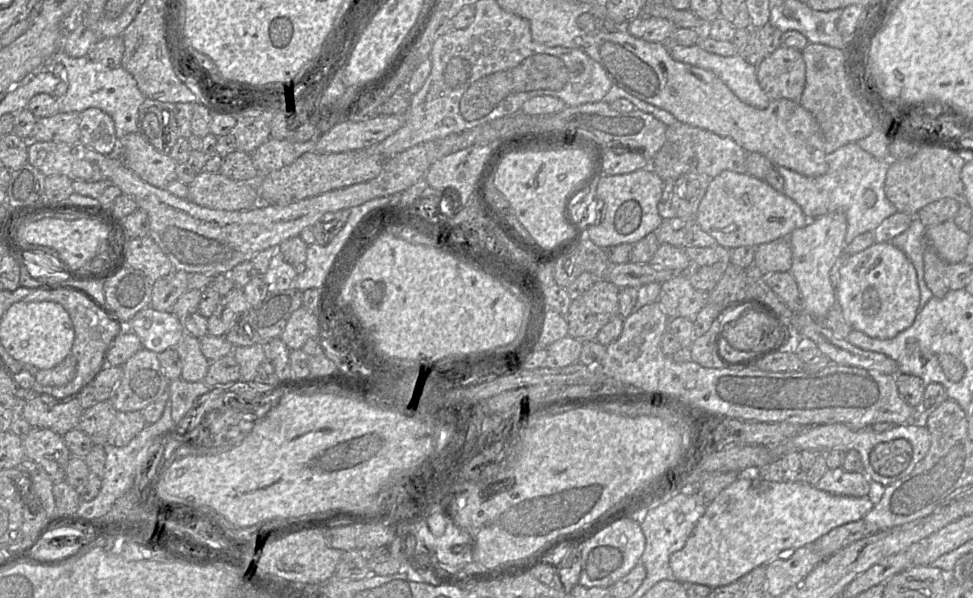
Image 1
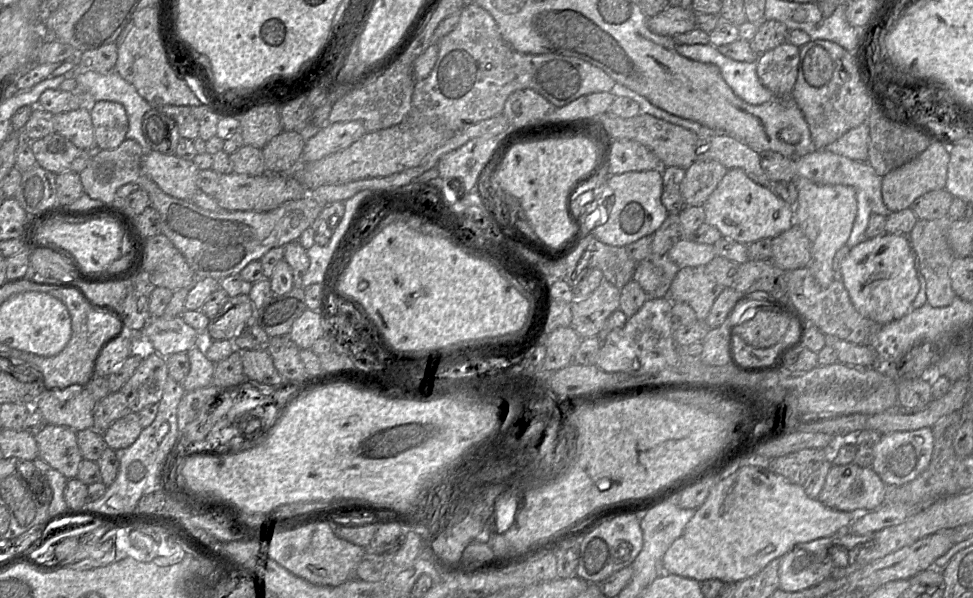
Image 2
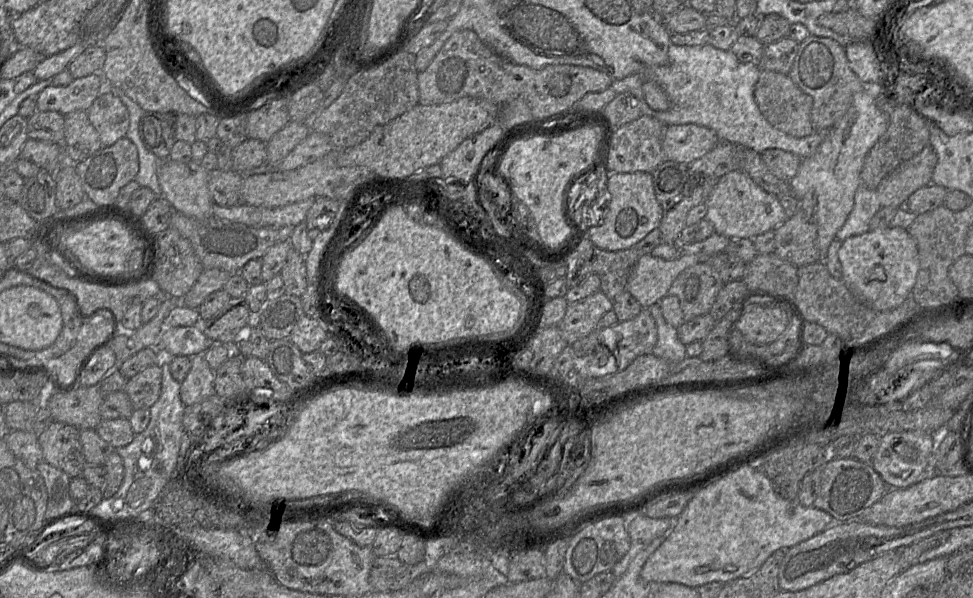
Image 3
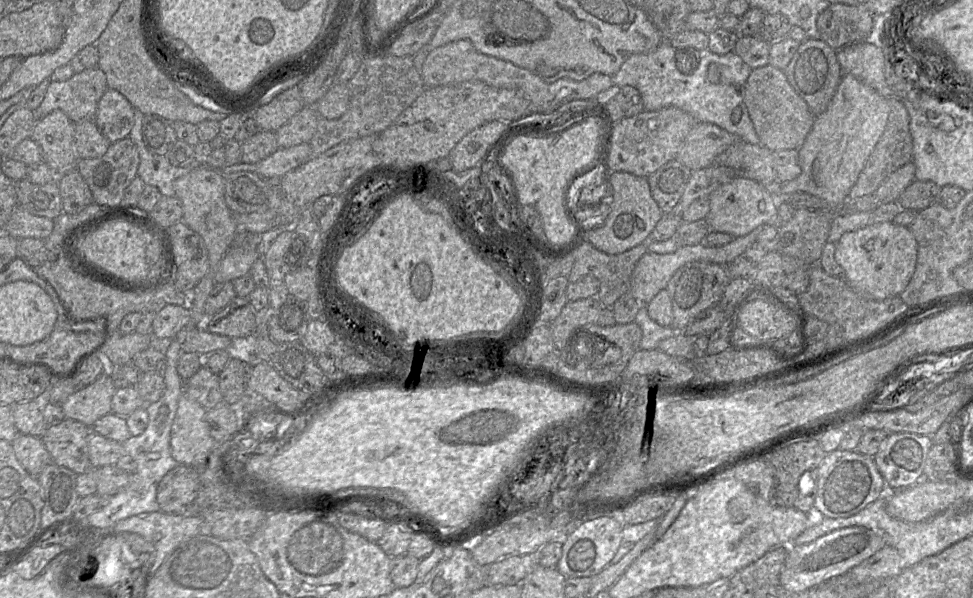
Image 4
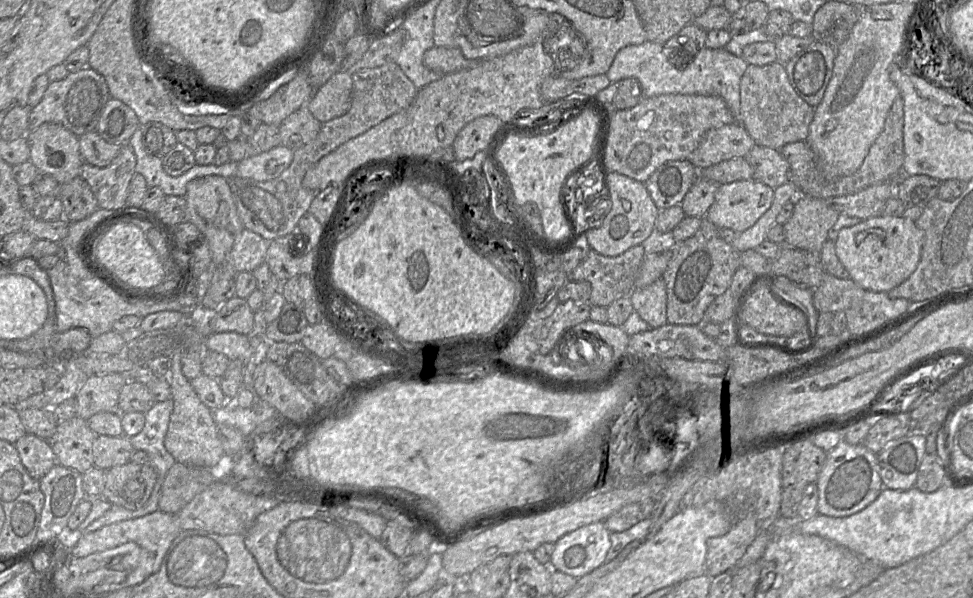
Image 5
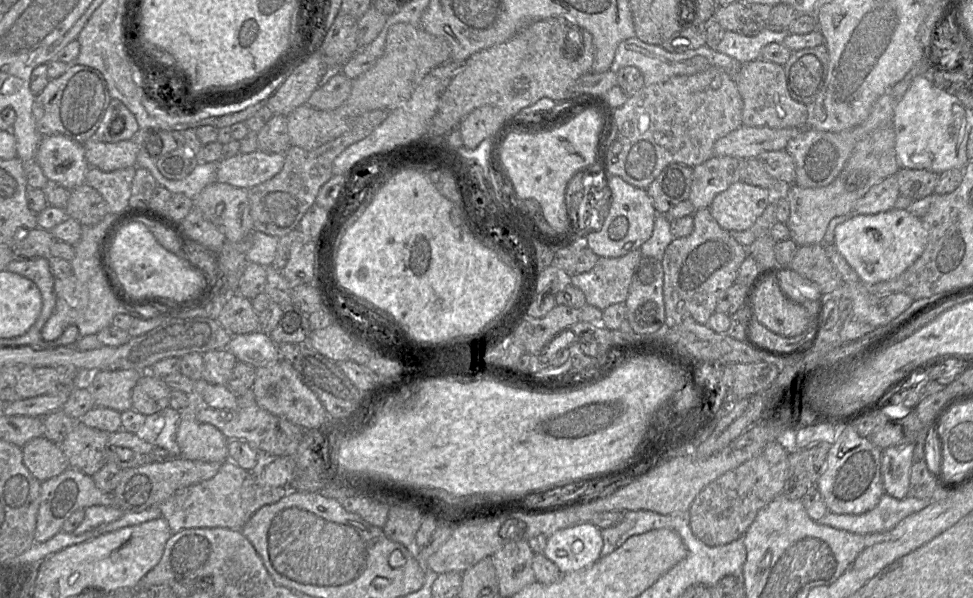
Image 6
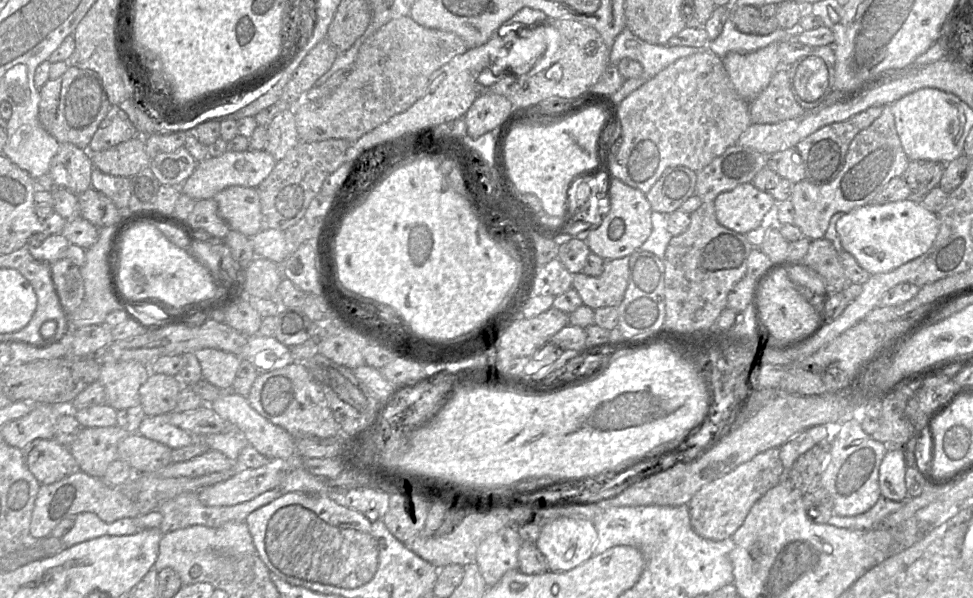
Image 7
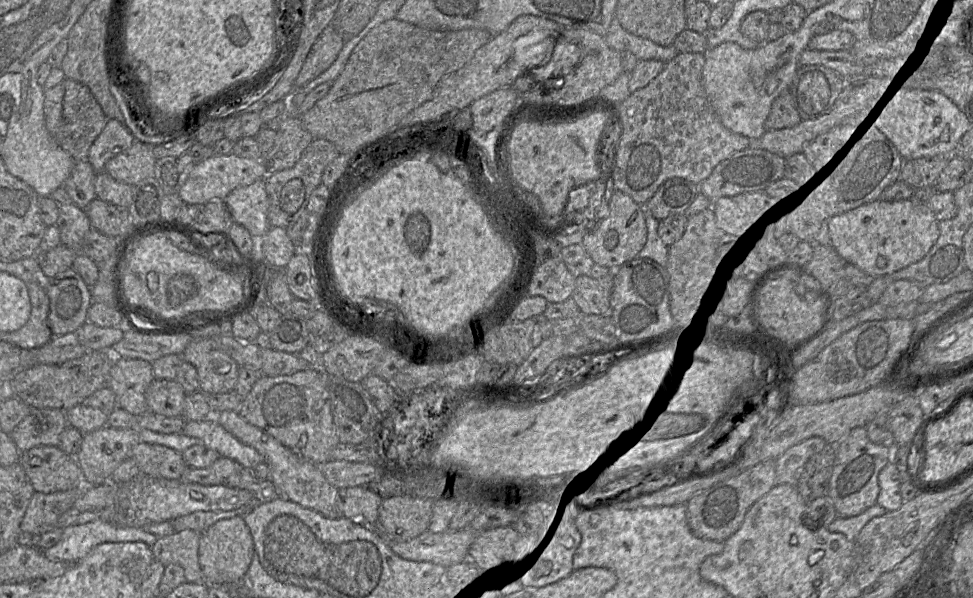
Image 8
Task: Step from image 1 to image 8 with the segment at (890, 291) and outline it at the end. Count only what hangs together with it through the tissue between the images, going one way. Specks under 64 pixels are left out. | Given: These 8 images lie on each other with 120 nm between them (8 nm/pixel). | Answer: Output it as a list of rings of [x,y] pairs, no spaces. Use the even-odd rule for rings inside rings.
[[[877,199],[834,216],[831,232],[833,245],[846,263],[880,277],[923,259],[939,237],[939,221],[928,204]]]

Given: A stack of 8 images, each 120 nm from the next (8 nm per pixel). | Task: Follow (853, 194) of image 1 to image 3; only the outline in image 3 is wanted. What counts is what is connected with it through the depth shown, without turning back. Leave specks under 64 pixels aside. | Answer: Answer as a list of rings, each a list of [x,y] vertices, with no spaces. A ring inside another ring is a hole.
[[[860,184],[855,192],[853,209],[837,232],[836,239],[843,242],[849,237],[870,231],[870,221],[880,208],[876,190]]]

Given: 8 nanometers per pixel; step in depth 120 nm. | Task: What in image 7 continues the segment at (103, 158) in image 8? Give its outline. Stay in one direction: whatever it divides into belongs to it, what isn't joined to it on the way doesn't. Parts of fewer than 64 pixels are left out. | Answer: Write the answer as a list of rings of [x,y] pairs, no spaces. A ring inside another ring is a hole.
[[[117,106],[110,107],[88,146],[89,153],[100,152],[128,141],[137,135],[137,130],[127,114]]]

